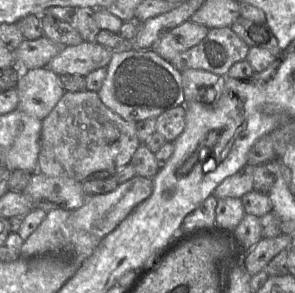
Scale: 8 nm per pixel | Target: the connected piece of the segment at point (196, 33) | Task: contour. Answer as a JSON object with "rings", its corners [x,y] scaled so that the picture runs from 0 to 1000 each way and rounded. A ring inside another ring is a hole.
{"rings":[[[644,68],[580,99],[522,154],[525,174],[559,205],[580,208],[600,184],[678,147],[708,96]]]}

